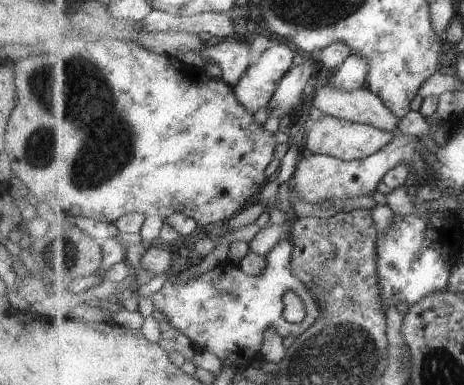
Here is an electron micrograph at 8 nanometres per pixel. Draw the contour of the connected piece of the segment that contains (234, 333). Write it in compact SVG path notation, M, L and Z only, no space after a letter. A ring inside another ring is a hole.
M284 238L268 253L266 270L258 276L247 275L229 261L184 284L177 283L178 274L172 275L152 297L155 309L166 315L173 327L190 337L197 348L218 355L224 366L246 369L262 360L260 351L268 328L273 328L282 338L292 335L296 339L323 317L321 304L306 283L293 273L290 263L292 253L293 242ZM288 290L302 300L307 310L306 317L298 324L282 319L284 303L281 298Z

